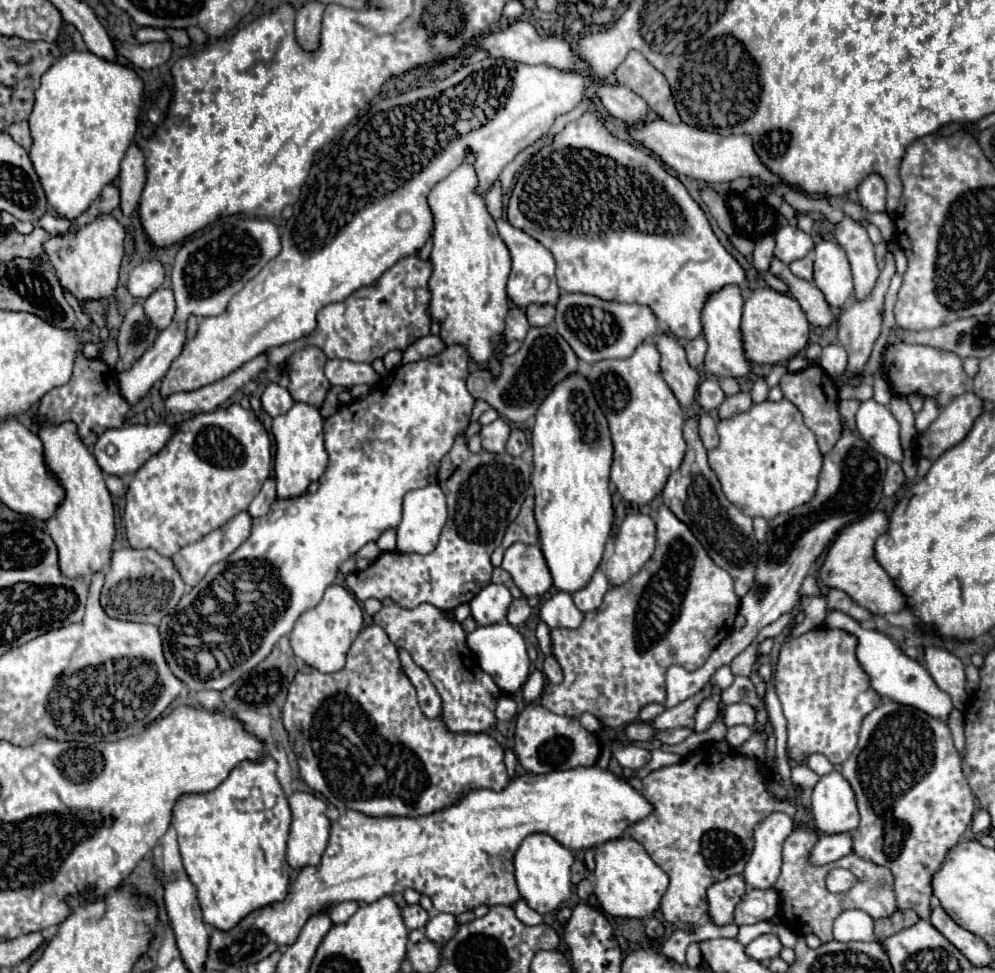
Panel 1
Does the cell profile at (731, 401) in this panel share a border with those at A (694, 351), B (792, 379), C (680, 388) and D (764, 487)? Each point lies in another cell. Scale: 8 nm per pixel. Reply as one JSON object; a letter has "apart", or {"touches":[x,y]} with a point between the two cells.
{"A":"apart","B":"apart","C":"apart","D":{"touches":[737,412]}}

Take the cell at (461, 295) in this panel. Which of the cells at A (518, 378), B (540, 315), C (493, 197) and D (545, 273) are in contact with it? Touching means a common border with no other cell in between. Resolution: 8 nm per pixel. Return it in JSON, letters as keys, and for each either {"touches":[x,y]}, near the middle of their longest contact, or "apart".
{"A":{"touches":[490,372]},"B":"apart","C":{"touches":[487,210]},"D":{"touches":[510,259]}}

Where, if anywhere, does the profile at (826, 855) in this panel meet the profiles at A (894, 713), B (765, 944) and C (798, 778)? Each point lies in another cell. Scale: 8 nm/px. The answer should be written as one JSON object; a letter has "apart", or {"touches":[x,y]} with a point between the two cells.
{"A":{"touches":[852,841]},"B":"apart","C":"apart"}

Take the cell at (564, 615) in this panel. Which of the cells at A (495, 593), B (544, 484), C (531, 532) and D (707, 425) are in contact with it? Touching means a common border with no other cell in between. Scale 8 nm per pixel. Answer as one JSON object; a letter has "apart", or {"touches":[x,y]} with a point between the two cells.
{"A":"apart","B":{"touches":[565,591]},"C":"apart","D":"apart"}

